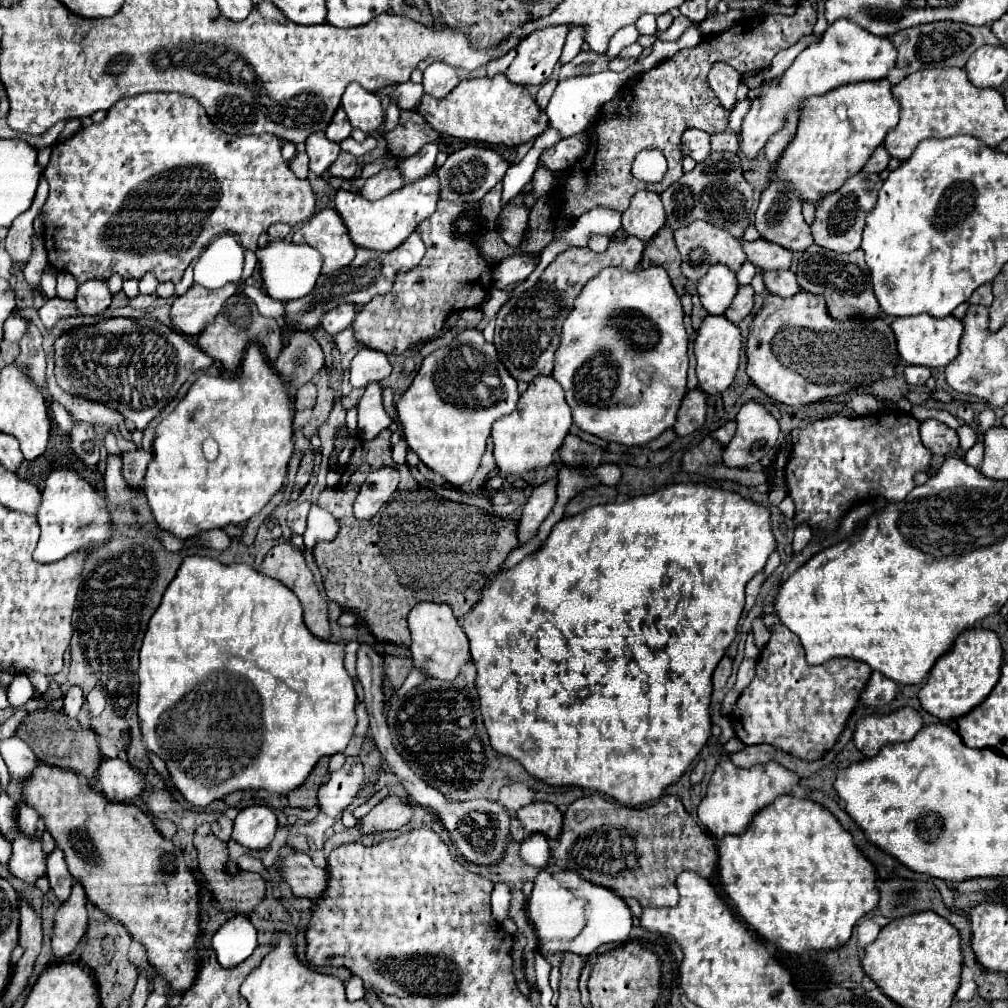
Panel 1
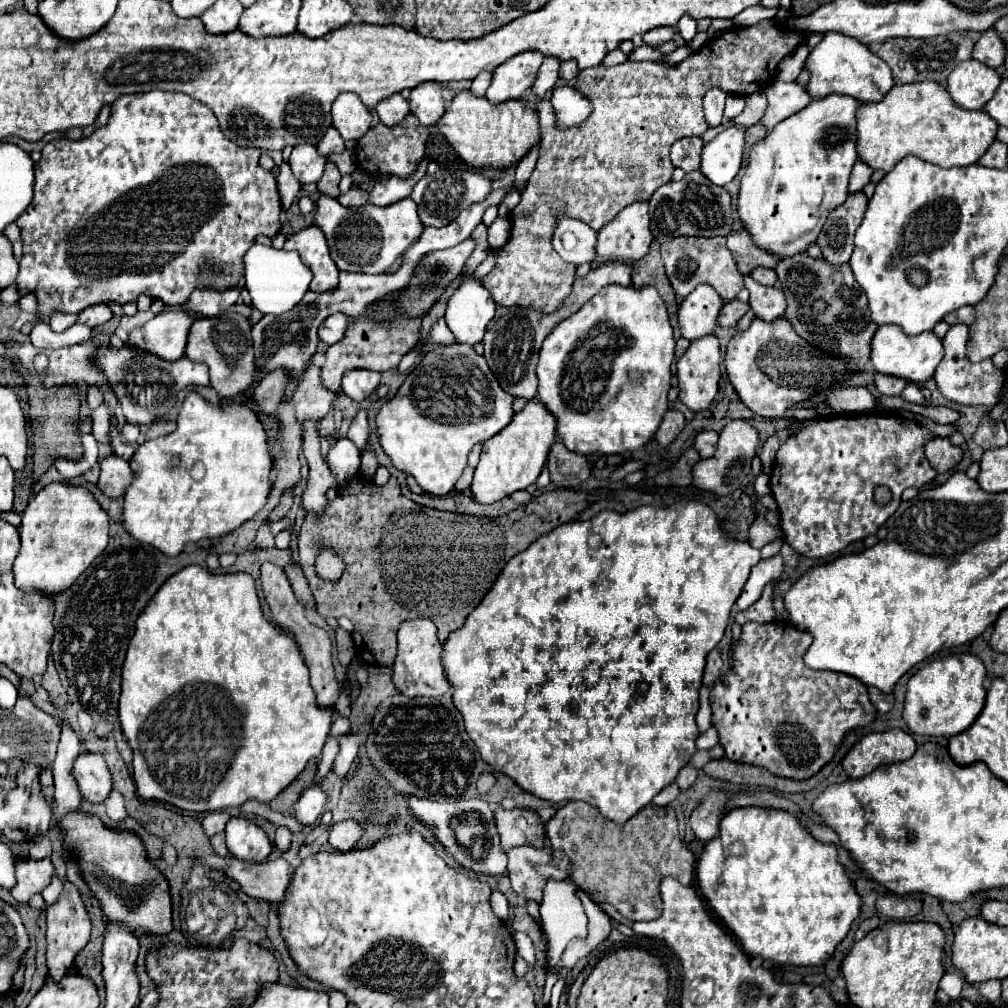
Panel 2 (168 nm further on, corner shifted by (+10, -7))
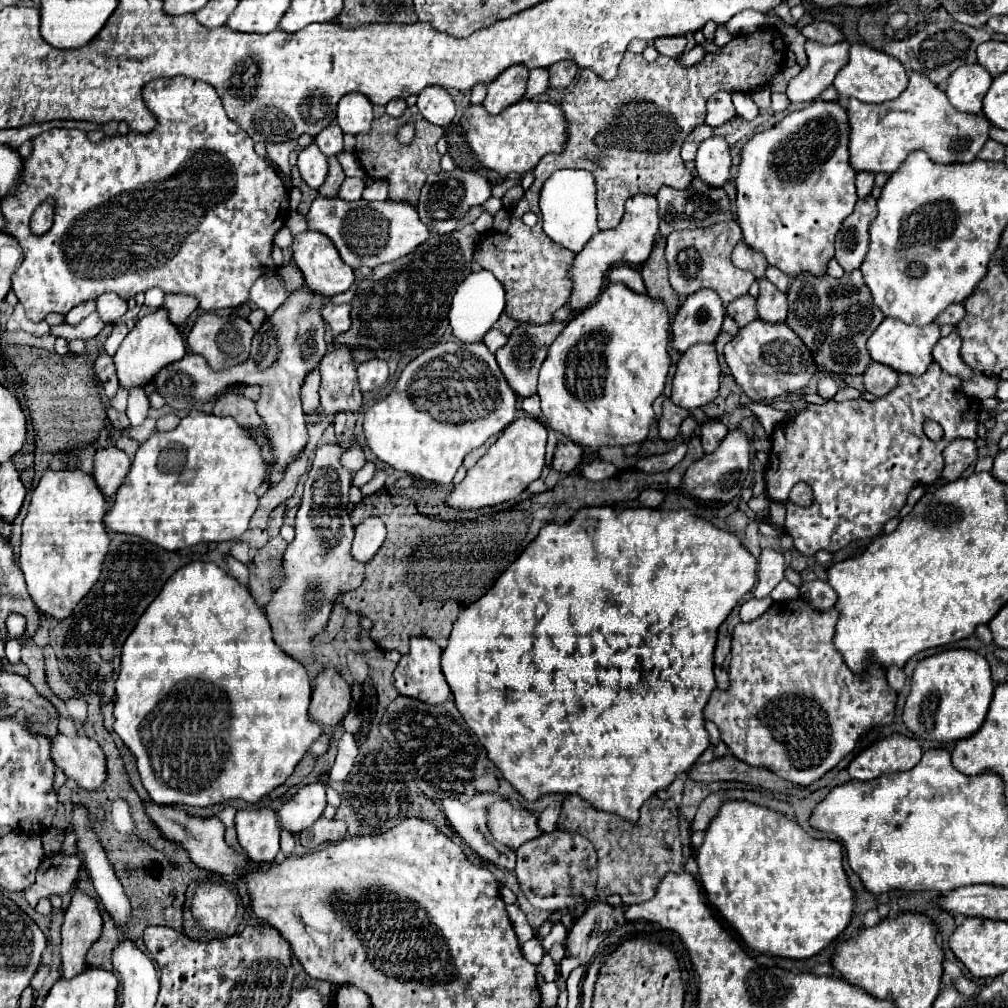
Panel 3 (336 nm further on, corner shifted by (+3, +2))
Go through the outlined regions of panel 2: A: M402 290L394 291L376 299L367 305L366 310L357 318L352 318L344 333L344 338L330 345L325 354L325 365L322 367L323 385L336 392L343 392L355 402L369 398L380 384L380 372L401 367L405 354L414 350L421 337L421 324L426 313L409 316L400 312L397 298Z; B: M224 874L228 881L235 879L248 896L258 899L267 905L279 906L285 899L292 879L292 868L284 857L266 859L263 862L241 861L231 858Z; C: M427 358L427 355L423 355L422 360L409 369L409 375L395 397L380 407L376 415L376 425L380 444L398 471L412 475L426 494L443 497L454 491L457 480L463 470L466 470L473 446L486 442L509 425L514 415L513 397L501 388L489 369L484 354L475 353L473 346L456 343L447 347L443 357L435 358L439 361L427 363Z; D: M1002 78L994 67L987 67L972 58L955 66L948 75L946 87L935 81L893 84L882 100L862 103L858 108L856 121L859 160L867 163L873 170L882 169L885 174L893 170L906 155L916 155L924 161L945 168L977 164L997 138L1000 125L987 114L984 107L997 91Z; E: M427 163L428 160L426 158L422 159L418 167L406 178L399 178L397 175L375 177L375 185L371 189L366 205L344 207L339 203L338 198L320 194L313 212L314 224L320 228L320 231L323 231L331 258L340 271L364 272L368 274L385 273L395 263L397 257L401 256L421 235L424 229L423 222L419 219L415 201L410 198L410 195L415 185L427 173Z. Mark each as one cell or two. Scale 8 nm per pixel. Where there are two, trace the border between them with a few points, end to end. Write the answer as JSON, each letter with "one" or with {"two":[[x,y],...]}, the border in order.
{"A":{"two":[[379,372],[371,368],[356,367],[349,369],[341,377],[340,389],[342,391]]},"B":"one","C":"one","D":{"two":[[946,87],[946,91],[952,99],[965,109],[983,110]]},"E":{"two":[[409,198],[401,198],[382,206],[368,202]]}}

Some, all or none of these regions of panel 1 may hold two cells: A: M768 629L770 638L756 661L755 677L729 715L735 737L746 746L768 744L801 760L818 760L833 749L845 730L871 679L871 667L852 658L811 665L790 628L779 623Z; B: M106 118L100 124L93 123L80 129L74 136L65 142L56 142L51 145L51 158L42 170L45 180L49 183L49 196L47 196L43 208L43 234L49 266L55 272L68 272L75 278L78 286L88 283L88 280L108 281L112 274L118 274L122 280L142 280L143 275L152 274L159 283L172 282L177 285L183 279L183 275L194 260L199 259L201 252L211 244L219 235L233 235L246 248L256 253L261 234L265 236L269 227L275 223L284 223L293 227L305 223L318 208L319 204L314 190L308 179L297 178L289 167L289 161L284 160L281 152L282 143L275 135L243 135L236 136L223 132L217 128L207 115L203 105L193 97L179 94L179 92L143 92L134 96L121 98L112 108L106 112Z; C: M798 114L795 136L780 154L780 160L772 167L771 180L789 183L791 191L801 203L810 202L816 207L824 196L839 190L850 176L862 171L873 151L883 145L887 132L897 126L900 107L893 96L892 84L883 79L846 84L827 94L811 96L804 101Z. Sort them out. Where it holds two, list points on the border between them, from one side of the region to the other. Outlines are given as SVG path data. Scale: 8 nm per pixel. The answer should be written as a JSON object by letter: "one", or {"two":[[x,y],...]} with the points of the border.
{"A":"one","B":"one","C":"one"}

